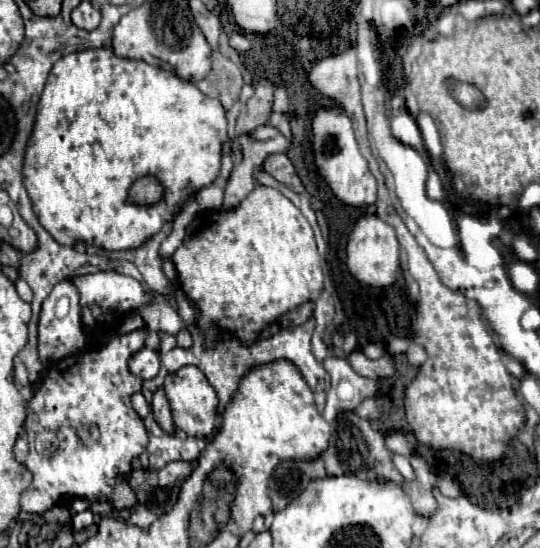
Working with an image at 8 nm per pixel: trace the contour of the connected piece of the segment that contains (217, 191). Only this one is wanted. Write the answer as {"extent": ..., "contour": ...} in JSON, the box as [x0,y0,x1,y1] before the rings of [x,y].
{"extent":[195,154,235,210],"contour":[[[235,154],[223,156],[219,176],[217,176],[209,186],[203,186],[203,188],[195,194],[195,200],[197,200],[197,204],[199,204],[203,210],[217,210],[217,208],[221,206],[221,202],[223,202],[223,190],[225,190],[229,172],[231,172],[231,168],[233,168],[233,156],[235,156]]]}

